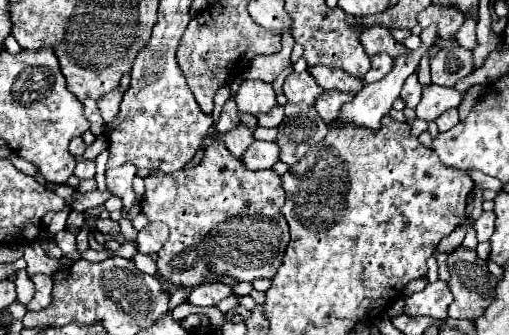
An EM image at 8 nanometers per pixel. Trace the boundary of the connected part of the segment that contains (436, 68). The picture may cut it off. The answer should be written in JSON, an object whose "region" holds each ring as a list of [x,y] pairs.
{"region":[[[465,47],[439,49],[437,55],[431,57],[431,83],[453,87],[459,79],[467,77],[473,71],[473,51]]]}

